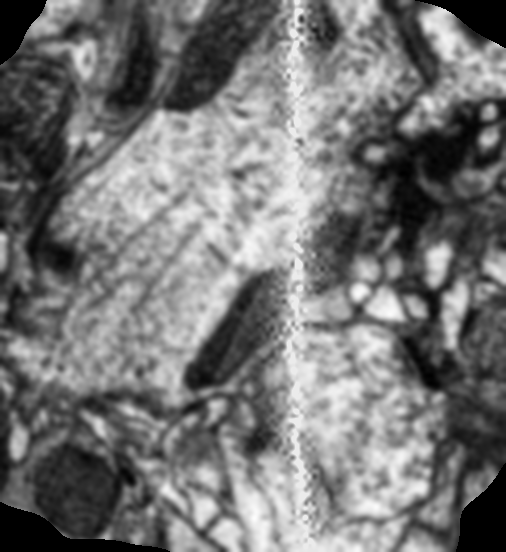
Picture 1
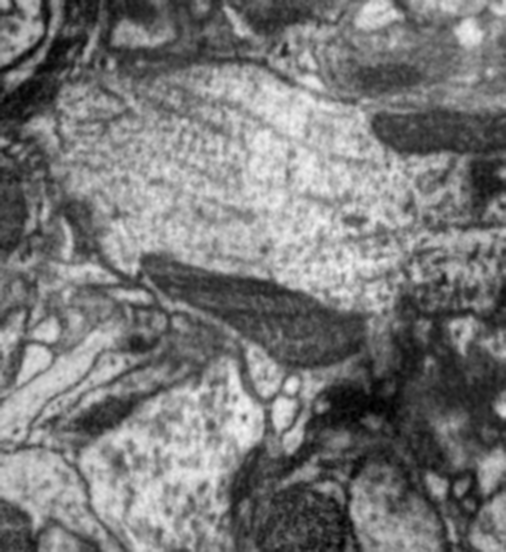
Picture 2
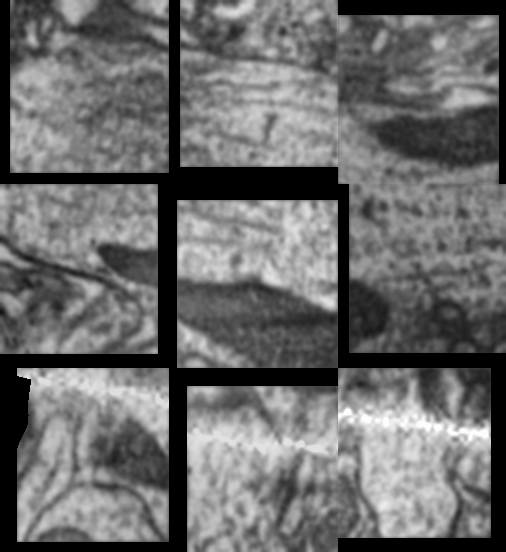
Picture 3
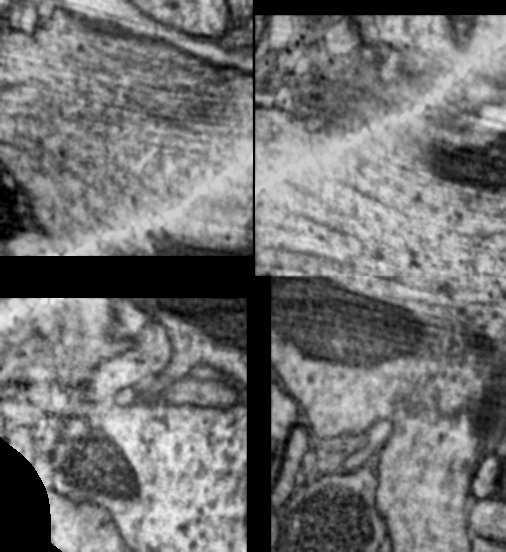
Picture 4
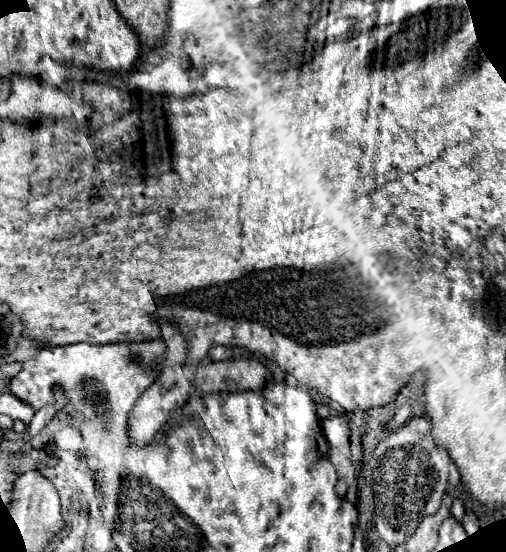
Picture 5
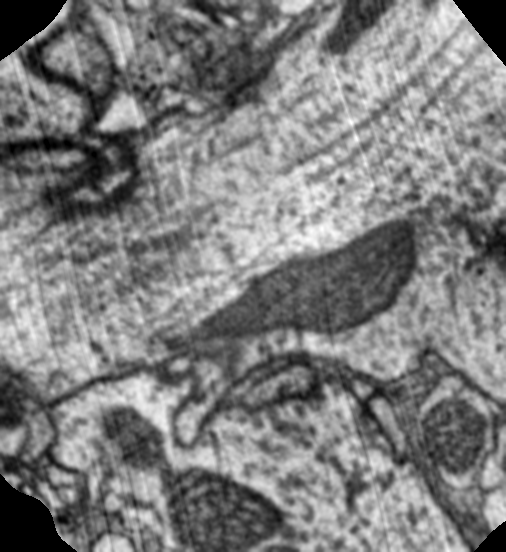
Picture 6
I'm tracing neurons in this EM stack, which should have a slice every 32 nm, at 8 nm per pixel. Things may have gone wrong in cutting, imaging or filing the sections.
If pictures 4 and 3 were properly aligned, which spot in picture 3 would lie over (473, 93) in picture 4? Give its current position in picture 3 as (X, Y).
(440, 77)

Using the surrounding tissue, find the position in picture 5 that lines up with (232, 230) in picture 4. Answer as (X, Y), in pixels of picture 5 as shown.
(224, 263)

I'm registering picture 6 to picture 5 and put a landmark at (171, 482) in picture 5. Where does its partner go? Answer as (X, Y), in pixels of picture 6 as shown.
(224, 468)

